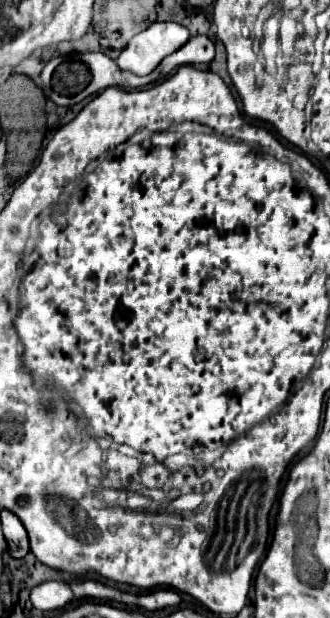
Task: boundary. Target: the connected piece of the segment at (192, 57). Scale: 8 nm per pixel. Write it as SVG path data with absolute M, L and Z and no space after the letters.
M192 36L182 48L174 52L176 68L186 64L206 64L214 58L214 42L208 36Z

